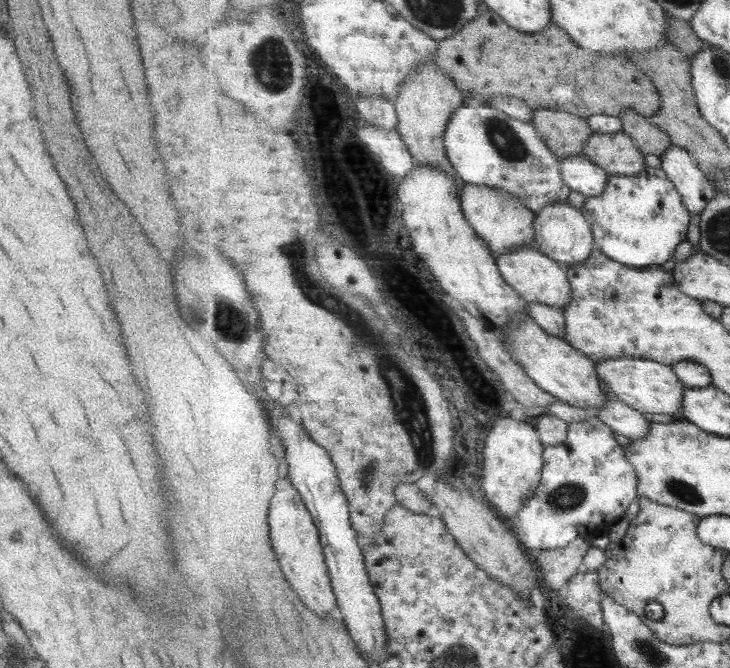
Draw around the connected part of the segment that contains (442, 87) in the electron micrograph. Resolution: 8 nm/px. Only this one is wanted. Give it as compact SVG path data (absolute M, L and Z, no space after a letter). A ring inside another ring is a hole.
M434 60L425 61L413 70L411 74L408 74L408 77L403 79L403 82L400 84L398 98L393 103L396 106L398 114L398 125L396 128L398 128L402 139L410 149L411 155L416 158L417 163L419 165L437 167L445 171L448 175L453 175L457 179L462 192L462 188L466 185L466 182L457 175L457 170L455 170L447 155L445 144L445 133L447 132L453 113L466 103L464 92L456 85L456 80L450 77Z

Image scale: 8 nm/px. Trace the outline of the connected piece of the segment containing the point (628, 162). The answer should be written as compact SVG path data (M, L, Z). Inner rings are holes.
M593 133L587 141L584 155L613 175L638 175L644 170L645 154L629 133Z

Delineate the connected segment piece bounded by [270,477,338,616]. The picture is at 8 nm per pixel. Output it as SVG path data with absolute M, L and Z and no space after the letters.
M280 477L277 482L277 492L270 506L272 545L274 550L277 550L282 570L305 606L317 616L334 615L338 613L338 598L334 593L321 533L311 511L291 481L290 477Z

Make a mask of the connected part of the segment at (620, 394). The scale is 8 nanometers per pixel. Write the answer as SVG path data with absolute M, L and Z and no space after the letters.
M611 358L596 364L597 375L611 388L611 393L625 404L641 413L676 415L683 412L684 393L687 388L681 383L673 366L641 358Z

